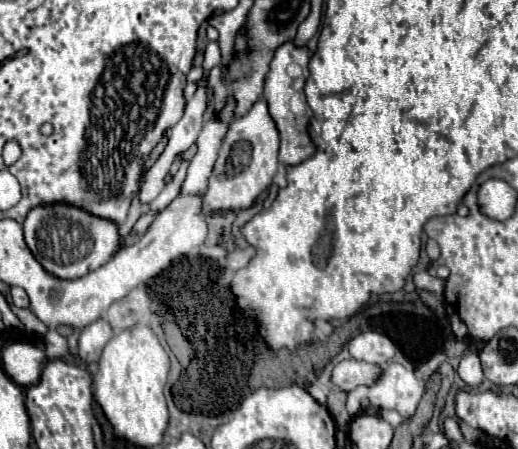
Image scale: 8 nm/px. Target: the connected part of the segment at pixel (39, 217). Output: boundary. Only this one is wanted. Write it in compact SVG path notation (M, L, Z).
M45 205L31 209L23 223L23 231L31 253L59 279L83 277L105 265L113 257L113 251L119 249L117 225L69 205Z

